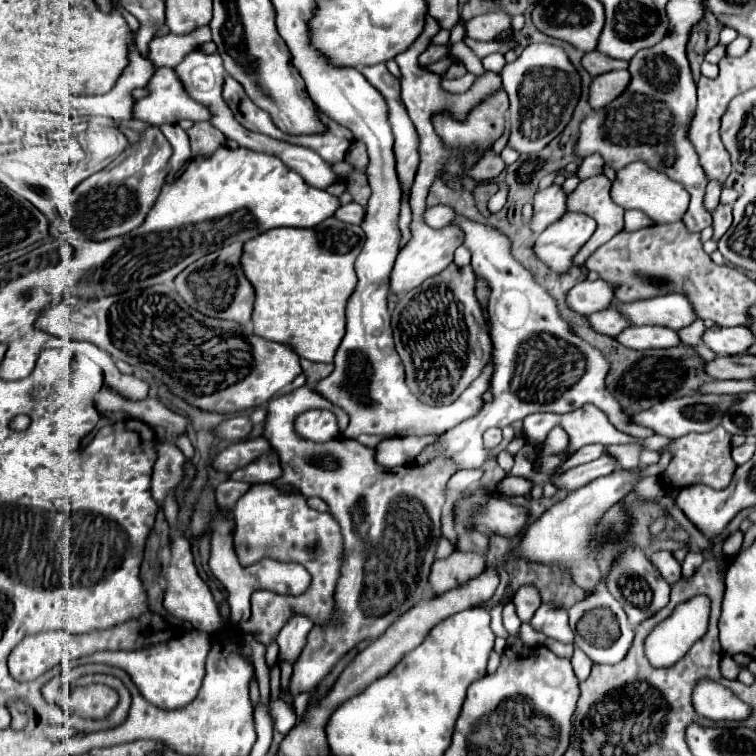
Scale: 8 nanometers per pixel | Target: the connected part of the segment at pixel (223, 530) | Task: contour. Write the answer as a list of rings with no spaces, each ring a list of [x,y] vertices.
[[[216,512],[214,520],[212,520],[212,538],[210,538],[210,544],[212,544],[210,570],[224,584],[224,588],[228,590],[230,620],[232,620],[232,624],[238,626],[240,622],[246,622],[250,618],[250,596],[252,596],[254,590],[264,588],[264,590],[272,590],[272,592],[278,592],[278,594],[294,594],[294,596],[298,596],[298,594],[304,594],[308,590],[312,576],[308,574],[308,570],[302,564],[278,562],[278,560],[272,560],[272,558],[260,560],[260,562],[256,562],[256,566],[242,568],[238,558],[236,558],[234,546],[232,546],[232,534],[230,534],[232,526],[234,526],[232,514]]]

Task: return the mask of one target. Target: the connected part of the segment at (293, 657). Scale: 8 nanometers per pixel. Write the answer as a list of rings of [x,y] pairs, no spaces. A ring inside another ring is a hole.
[[[290,618],[288,624],[278,634],[278,664],[288,662],[294,664],[306,646],[308,632],[312,630],[312,622],[308,618]]]

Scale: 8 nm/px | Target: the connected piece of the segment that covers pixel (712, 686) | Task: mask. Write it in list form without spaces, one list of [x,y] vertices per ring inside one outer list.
[[[706,678],[701,679],[695,686],[692,704],[700,716],[714,722],[720,720],[742,722],[752,714],[752,708],[744,704],[729,689]]]

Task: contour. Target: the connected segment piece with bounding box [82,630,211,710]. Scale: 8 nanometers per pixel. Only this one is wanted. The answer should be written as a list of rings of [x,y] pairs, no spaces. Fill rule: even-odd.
[[[192,630],[180,636],[174,636],[164,642],[156,642],[150,646],[144,646],[137,650],[119,650],[96,652],[90,658],[82,658],[82,664],[86,662],[106,664],[126,670],[142,696],[164,710],[182,708],[190,704],[204,680],[206,674],[206,656],[210,650],[210,638],[206,632]],[[134,652],[134,654],[132,654]]]

